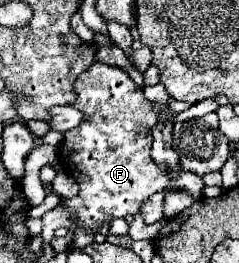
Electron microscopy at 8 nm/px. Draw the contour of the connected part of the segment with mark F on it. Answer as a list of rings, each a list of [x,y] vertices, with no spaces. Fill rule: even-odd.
[[[96,62],[76,78],[74,94],[74,108],[78,108],[84,118],[78,128],[64,134],[64,142],[60,146],[60,166],[76,178],[80,192],[68,200],[62,200],[60,206],[42,216],[44,244],[50,244],[56,228],[68,228],[72,232],[76,226],[88,226],[98,230],[112,218],[136,214],[142,202],[146,202],[154,192],[180,190],[192,196],[202,194],[204,182],[194,172],[188,172],[182,166],[168,170],[154,164],[150,156],[152,138],[140,136],[138,128],[154,126],[158,122],[158,114],[154,114],[144,92],[134,84],[128,72]],[[74,214],[78,220],[70,220]]]

